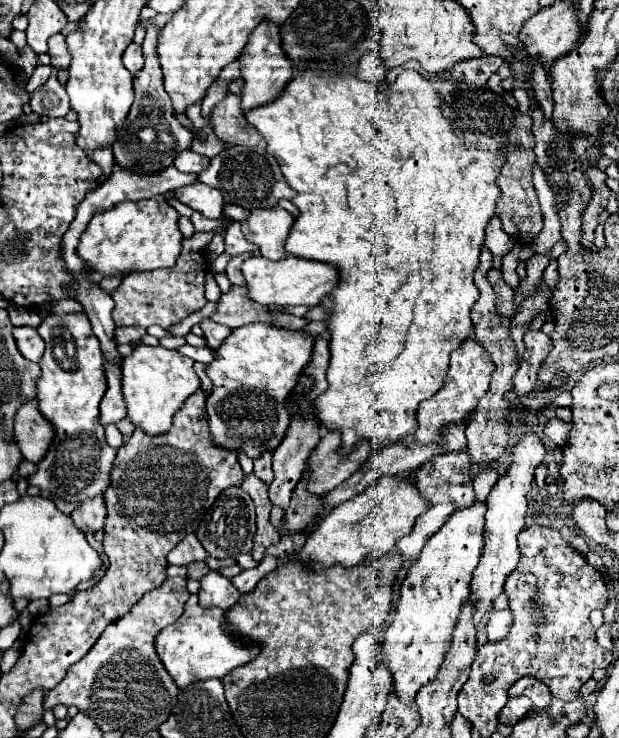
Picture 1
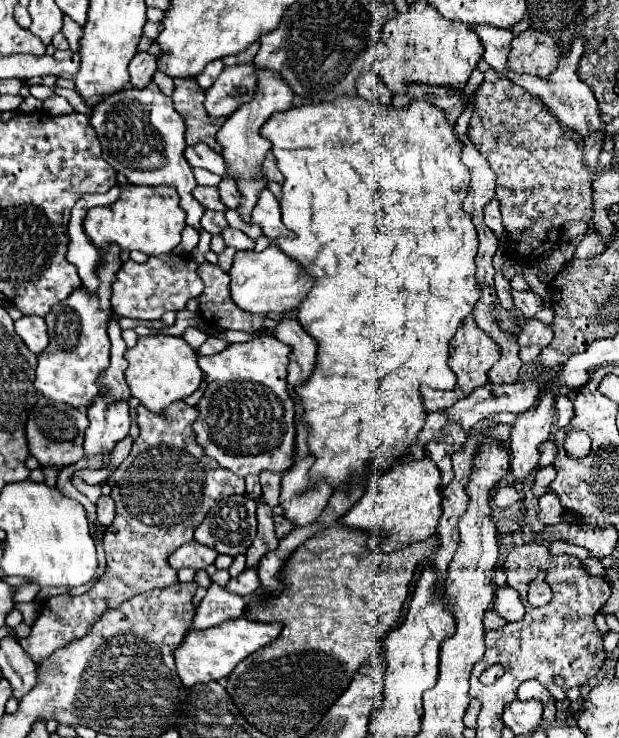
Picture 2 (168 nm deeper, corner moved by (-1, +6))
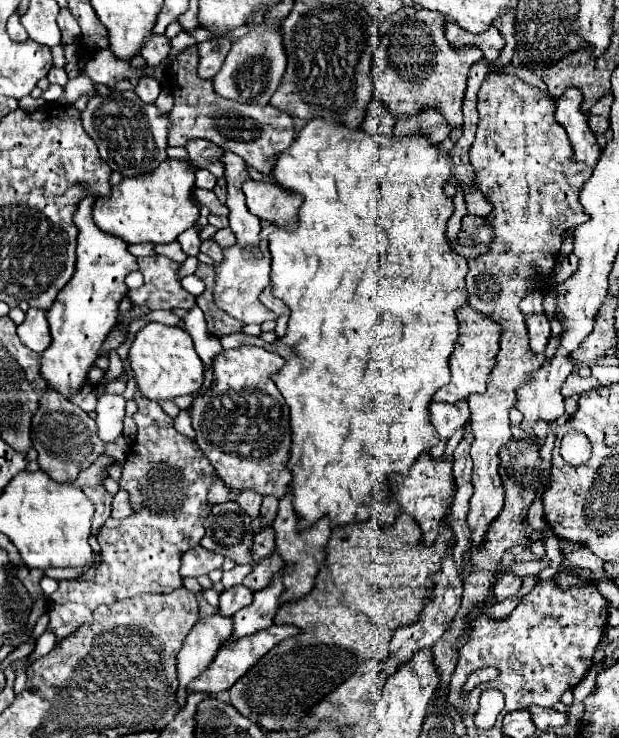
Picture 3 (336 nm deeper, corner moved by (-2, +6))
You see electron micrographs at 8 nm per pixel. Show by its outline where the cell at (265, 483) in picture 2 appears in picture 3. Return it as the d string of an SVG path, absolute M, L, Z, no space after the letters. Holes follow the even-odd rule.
M264 497L262 509L260 509L262 527L270 527L272 525L272 519L276 517L276 511L278 511L278 499L276 497Z

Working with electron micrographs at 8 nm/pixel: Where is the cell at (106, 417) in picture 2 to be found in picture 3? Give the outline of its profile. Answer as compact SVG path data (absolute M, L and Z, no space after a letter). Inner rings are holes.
M100 485L96 489L92 487L84 487L82 489L86 493L86 497L92 501L94 505L94 519L92 519L92 533L98 535L102 523L106 523L106 519L110 517L110 511L112 511L112 495Z

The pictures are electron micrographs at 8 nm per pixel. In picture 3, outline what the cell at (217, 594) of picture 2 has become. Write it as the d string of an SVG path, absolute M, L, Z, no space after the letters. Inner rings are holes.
M212 615L198 621L188 637L184 639L182 651L178 653L178 707L182 709L188 695L188 685L194 681L218 655L218 649L232 635L232 619L222 615Z

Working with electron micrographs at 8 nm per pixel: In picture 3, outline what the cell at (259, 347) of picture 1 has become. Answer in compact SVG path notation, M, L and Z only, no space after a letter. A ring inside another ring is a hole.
M260 347L222 351L212 363L212 385L190 407L196 443L214 465L216 475L230 489L254 489L260 495L272 495L276 499L284 499L288 491L292 481L286 469L292 445L290 413L284 397L270 379L282 365L284 359L280 355Z

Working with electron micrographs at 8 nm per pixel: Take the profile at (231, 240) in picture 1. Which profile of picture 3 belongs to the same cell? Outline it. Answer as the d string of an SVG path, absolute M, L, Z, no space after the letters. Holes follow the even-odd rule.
M226 227L226 229L218 229L216 231L216 235L212 237L220 247L230 247L230 245L234 245L236 243L236 237L234 237L234 231L230 229L230 227Z

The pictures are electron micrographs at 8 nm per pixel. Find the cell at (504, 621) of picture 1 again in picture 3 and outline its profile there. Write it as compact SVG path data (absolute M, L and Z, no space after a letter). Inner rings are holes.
M506 573L506 575L498 577L498 581L494 585L494 595L496 595L498 601L504 601L508 597L514 597L520 587L522 587L522 579L518 575Z

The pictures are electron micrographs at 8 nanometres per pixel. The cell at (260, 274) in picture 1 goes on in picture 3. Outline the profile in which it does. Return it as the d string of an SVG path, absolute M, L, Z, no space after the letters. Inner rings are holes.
M226 151L222 157L222 163L226 165L224 179L228 183L228 201L226 201L226 207L230 209L228 219L230 219L230 227L236 231L236 243L234 243L234 247L224 249L224 261L220 265L216 265L214 303L224 313L232 315L234 319L238 319L242 323L264 323L264 321L276 319L276 315L268 307L264 307L258 299L262 289L270 283L272 257L268 248L268 241L261 240L258 237L258 233L262 231L260 219L248 211L246 201L244 201L242 183L246 179L250 179L246 169L244 169L244 159L232 151Z

